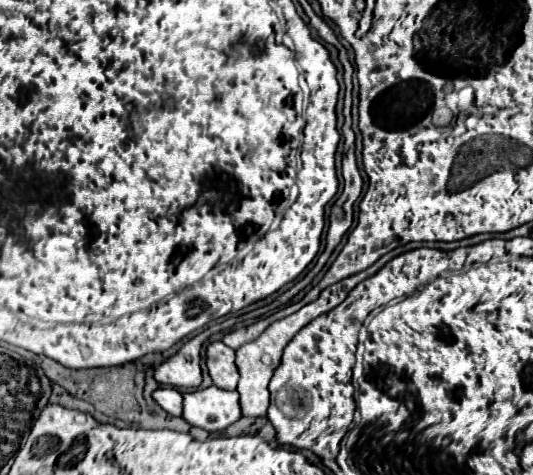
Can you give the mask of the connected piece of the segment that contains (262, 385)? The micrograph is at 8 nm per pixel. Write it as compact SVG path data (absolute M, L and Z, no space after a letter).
M482 233L455 242L410 242L399 246L383 255L376 261L376 265L370 265L368 269L364 269L364 271L360 271L360 273L356 273L356 275L352 275L352 277L348 277L348 279L344 279L344 281L338 281L338 283L330 285L328 289L324 289L324 291L320 293L320 297L318 297L316 301L312 301L312 303L304 305L300 311L296 311L296 313L292 313L292 315L288 315L288 317L284 317L284 319L280 319L280 321L272 323L272 325L270 325L270 327L268 327L268 329L266 329L266 331L258 337L258 339L254 339L254 341L250 341L250 343L242 345L242 347L236 351L236 367L238 367L238 373L240 373L240 381L238 381L238 389L236 389L236 391L240 393L240 407L242 407L242 415L246 415L246 417L264 417L264 415L266 415L266 409L268 409L268 399L270 399L270 395L268 395L268 383L270 383L270 379L272 379L272 375L274 375L276 367L280 365L282 351L284 351L286 343L288 343L288 341L290 341L290 339L292 339L292 337L294 337L294 335L296 335L296 333L298 333L304 325L308 325L312 319L316 319L318 315L322 315L322 313L326 313L326 311L334 309L336 305L340 305L340 303L346 299L346 295L348 295L348 293L350 293L350 291L352 291L352 289L354 289L360 281L364 281L364 277L372 277L378 269L381 269L392 258L400 255L400 253L410 251L412 249L432 247L442 251L451 251L458 247L476 245L491 238L502 239L500 235L502 235L502 233Z

